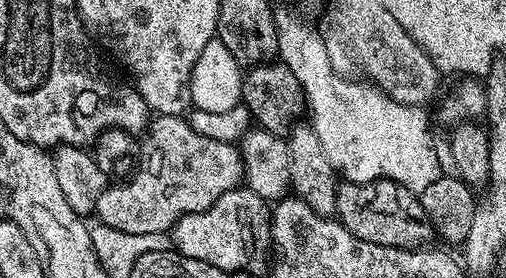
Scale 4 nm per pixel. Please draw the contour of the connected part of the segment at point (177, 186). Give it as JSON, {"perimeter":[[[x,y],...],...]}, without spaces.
{"perimeter":[[[160,115],[143,134],[139,165],[123,183],[101,189],[94,217],[99,224],[130,235],[167,234],[178,218],[206,211],[226,191],[241,188],[243,181],[244,164],[233,142],[202,135],[183,116]]]}

